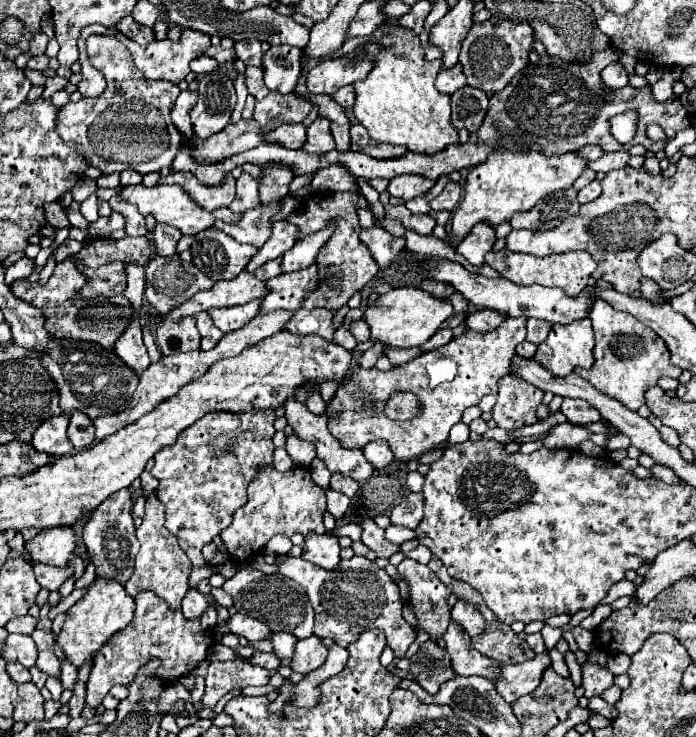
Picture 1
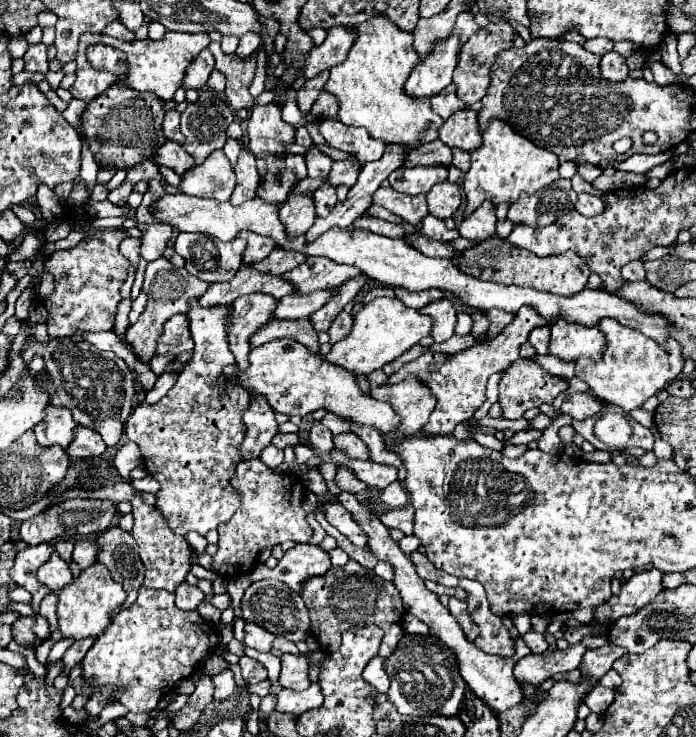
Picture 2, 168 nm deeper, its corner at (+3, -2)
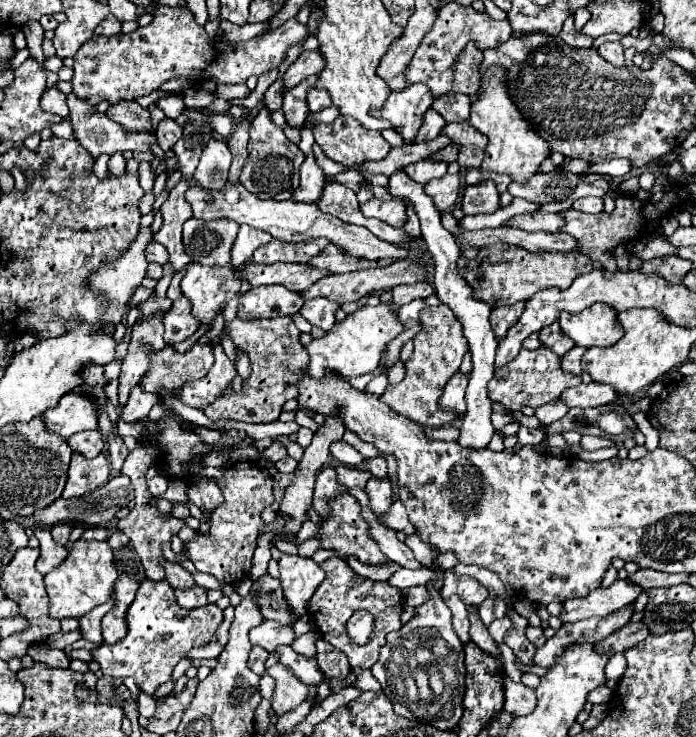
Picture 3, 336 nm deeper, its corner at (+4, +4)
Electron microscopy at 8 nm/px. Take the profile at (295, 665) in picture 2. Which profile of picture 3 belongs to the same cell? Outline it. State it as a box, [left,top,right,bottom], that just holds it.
[267,663,307,715]

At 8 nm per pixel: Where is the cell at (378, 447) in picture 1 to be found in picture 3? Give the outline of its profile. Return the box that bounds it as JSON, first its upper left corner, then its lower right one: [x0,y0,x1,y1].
[381,305,467,427]

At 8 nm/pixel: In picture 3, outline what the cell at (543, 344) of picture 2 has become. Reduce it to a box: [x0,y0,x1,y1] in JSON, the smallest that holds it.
[539,323,573,357]

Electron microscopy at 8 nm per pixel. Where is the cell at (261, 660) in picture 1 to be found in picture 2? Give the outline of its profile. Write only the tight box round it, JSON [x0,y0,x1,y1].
[240,657,266,685]

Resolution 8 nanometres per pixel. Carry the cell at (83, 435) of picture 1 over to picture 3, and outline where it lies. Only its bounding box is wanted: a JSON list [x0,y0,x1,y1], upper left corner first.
[67,429,105,459]

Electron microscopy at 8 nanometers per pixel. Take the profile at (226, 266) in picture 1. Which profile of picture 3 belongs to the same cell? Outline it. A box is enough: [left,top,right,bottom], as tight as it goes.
[183,219,239,267]

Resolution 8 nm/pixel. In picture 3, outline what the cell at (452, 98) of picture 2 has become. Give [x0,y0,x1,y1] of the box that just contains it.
[433,93,471,121]

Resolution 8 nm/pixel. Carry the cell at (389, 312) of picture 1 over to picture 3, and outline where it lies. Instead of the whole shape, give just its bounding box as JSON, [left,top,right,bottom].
[305,303,405,379]

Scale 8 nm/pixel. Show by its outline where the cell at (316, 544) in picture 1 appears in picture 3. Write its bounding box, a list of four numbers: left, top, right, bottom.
[279,553,325,615]

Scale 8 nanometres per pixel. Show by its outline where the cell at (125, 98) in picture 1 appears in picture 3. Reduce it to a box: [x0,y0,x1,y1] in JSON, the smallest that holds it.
[107,101,151,133]

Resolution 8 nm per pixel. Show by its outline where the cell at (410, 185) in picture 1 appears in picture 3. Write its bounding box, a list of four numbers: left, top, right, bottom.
[403,159,447,185]

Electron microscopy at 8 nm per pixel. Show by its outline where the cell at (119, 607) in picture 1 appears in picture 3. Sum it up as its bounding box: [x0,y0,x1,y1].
[45,541,119,619]

